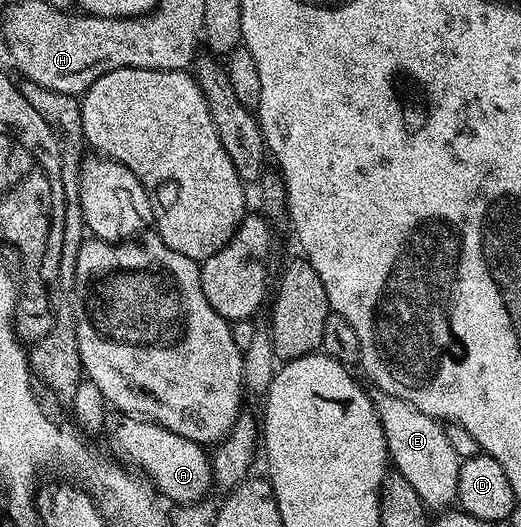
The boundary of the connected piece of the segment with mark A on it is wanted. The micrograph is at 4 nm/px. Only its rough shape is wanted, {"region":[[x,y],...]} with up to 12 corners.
{"region":[[145,418],[121,419],[116,460],[166,502],[214,488],[206,446]]}

